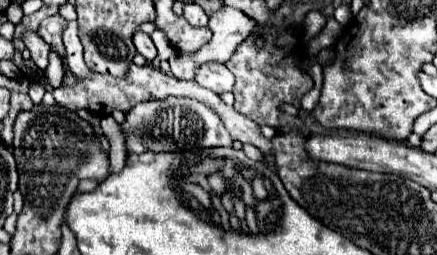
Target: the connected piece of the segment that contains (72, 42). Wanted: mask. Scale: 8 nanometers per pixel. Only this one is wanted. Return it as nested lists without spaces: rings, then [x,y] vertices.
[[[69,22],[65,32],[63,32],[63,44],[65,44],[65,50],[67,50],[67,66],[69,70],[79,76],[83,74],[83,78],[91,78],[91,68],[85,64],[83,60],[83,44],[77,36],[77,22]]]

